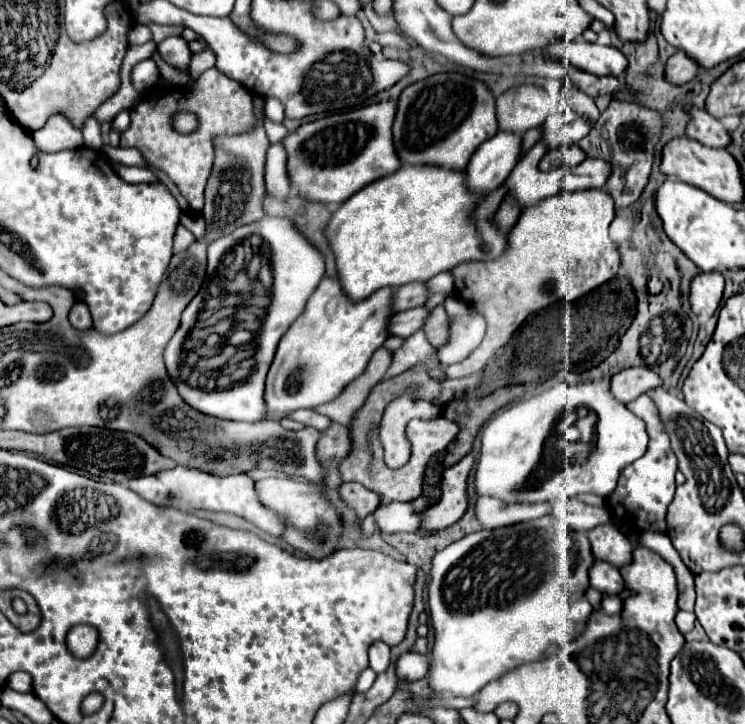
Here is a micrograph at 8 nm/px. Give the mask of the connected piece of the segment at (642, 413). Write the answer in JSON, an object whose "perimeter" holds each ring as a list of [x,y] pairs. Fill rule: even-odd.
{"perimeter":[[[644,393],[636,401],[630,401],[628,409],[646,423],[650,443],[642,459],[636,459],[626,469],[622,469],[618,487],[608,499],[608,503],[612,507],[612,513],[618,517],[616,521],[622,523],[622,527],[638,529],[638,531],[666,531],[666,509],[674,497],[674,489],[676,489],[674,473],[676,473],[678,461],[676,461],[676,455],[672,453],[668,435],[664,433],[664,423],[660,421],[660,415],[652,397]]]}

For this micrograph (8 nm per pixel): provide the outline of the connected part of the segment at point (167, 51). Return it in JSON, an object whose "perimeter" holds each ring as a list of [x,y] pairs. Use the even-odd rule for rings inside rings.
{"perimeter":[[[168,37],[164,39],[160,45],[158,45],[158,51],[162,55],[162,59],[178,69],[188,69],[188,63],[190,63],[190,57],[192,57],[192,51],[188,47],[188,41],[182,39],[182,37]]]}

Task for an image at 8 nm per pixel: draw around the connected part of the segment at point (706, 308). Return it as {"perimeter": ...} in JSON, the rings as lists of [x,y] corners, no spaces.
{"perimeter":[[[702,273],[694,277],[690,289],[690,305],[696,315],[712,317],[722,301],[724,277],[720,273]]]}

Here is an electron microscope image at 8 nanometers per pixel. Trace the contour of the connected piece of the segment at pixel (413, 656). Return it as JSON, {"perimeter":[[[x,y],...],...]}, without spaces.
{"perimeter":[[[404,653],[404,657],[398,659],[396,663],[396,673],[398,679],[404,683],[424,679],[430,671],[430,657],[420,655],[420,653]]]}

